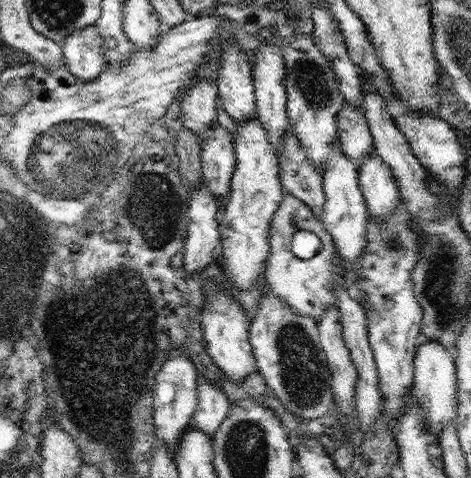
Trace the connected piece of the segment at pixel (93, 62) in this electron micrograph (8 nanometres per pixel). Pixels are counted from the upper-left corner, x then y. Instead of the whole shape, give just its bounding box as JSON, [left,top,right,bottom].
[62,24,107,81]

